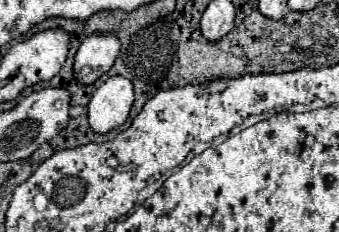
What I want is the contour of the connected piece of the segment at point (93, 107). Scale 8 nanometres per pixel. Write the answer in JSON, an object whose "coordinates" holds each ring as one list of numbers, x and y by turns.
{"coordinates":[[124,76,108,78,88,102,88,122,90,128,98,134,106,134,114,128,120,128,132,108,134,88]]}

